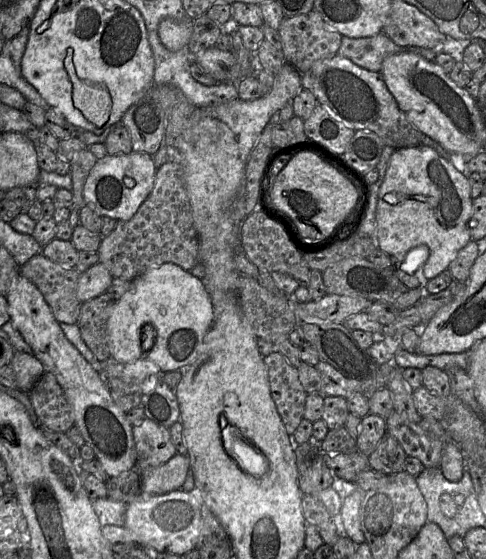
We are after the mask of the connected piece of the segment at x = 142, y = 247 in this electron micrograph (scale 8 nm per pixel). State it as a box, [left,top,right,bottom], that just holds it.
[98,162,199,281]

